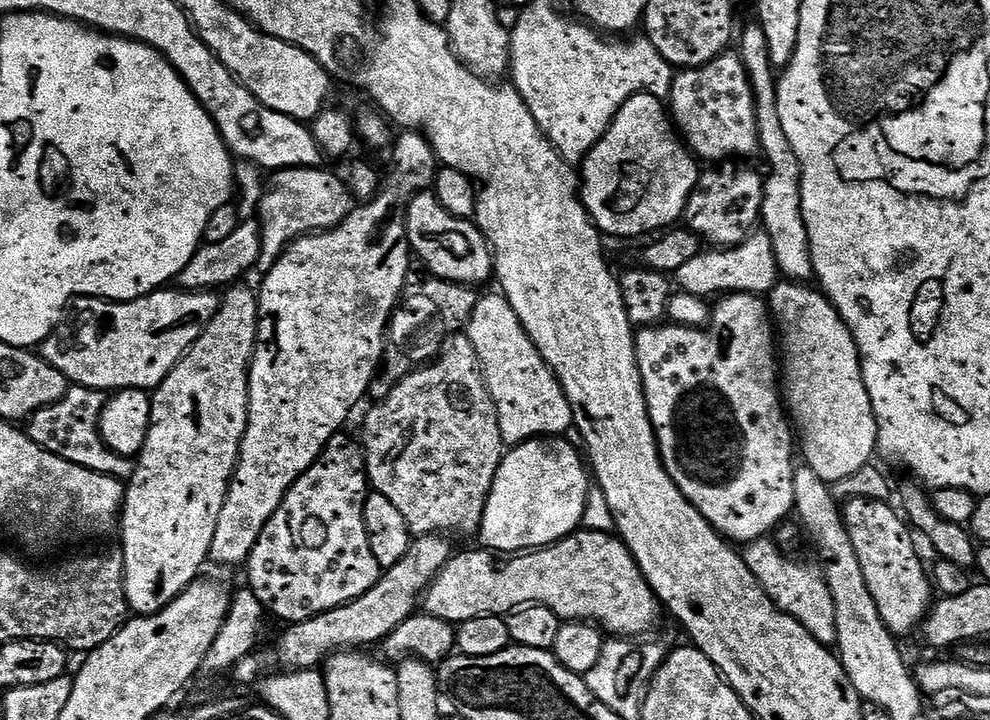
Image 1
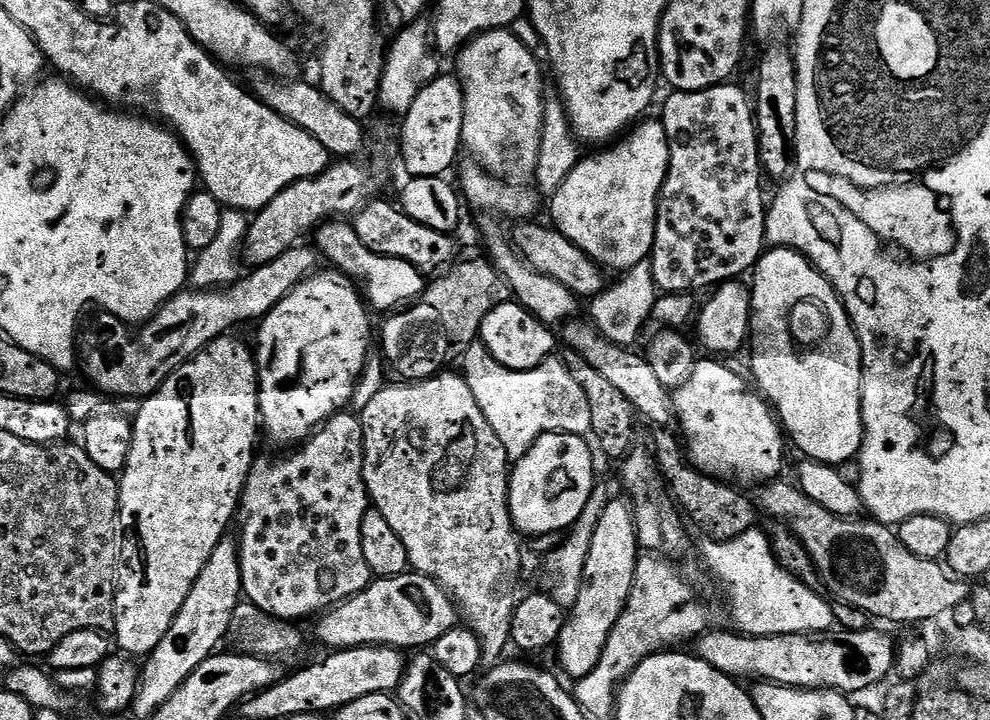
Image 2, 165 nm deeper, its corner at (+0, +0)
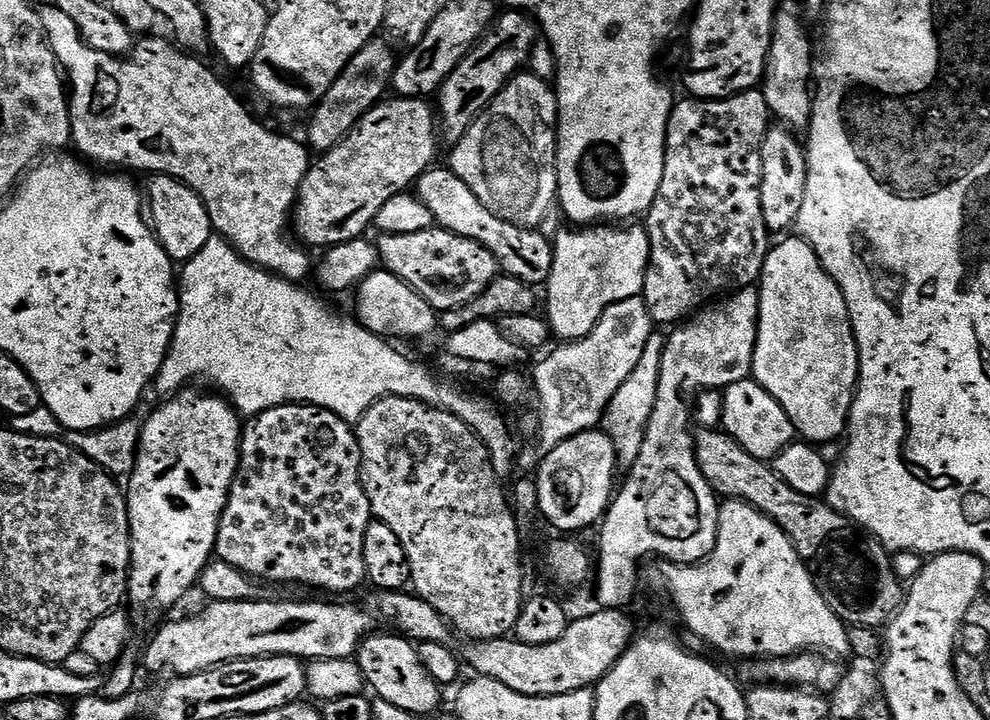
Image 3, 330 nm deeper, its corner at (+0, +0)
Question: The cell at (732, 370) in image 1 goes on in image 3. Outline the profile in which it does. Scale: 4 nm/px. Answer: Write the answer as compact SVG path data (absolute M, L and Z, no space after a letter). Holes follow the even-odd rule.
M755 379L739 380L723 389L723 393L723 431L734 437L747 452L754 454L754 458L771 462L781 450L797 439L796 427L790 422L786 410L782 410L780 403L761 384L756 383Z

